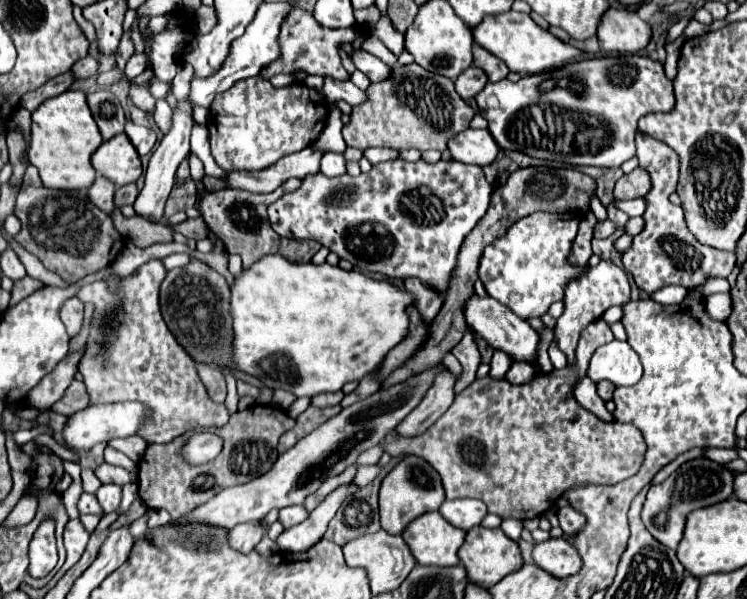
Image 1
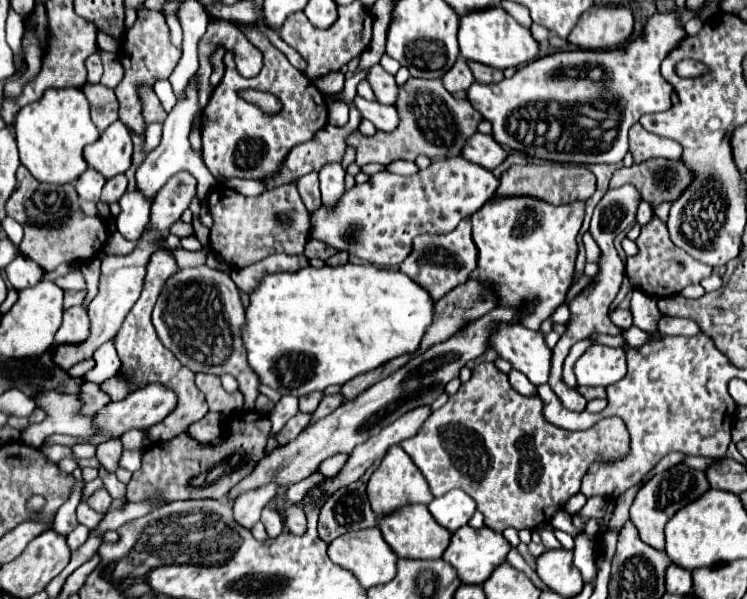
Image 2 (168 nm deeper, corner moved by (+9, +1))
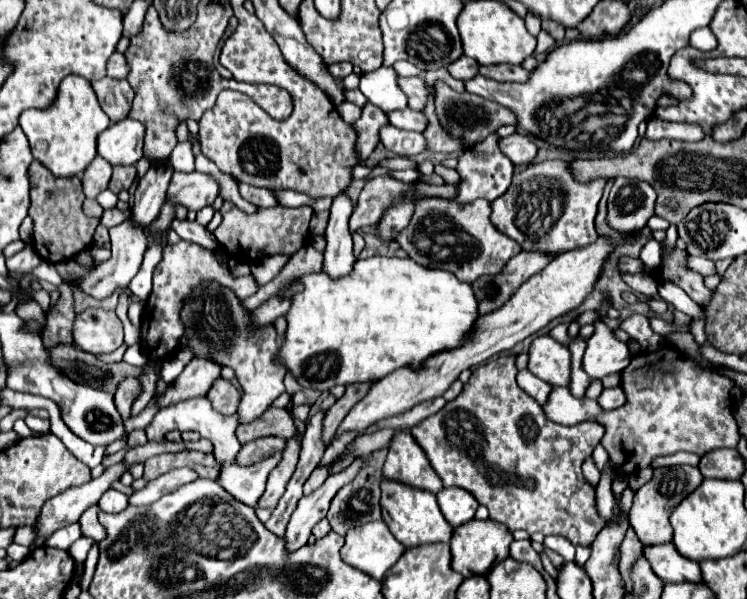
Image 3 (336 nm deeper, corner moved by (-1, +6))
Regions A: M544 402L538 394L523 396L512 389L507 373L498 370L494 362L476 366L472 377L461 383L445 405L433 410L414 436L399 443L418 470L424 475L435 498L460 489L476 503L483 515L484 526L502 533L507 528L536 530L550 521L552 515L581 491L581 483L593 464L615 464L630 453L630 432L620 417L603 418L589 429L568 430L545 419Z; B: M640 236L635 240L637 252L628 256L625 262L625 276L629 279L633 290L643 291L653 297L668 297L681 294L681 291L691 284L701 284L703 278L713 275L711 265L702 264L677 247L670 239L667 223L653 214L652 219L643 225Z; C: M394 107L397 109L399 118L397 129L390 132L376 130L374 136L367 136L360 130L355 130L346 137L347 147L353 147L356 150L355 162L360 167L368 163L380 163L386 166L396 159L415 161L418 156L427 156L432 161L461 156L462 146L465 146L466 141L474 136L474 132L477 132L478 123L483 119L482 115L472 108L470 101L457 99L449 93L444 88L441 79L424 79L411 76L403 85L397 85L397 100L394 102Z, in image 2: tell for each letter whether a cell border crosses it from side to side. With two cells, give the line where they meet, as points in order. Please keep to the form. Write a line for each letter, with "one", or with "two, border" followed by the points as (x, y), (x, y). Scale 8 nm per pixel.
A: one
B: one
C: one

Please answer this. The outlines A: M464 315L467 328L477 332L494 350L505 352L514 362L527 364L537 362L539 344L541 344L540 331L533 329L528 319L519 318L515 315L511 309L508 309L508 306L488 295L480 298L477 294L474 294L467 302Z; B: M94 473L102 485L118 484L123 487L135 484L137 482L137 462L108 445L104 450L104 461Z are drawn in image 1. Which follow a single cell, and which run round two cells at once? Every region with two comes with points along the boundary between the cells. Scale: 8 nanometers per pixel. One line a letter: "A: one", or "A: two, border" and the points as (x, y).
A: one
B: two, border (103, 461), (128, 469), (136, 474)

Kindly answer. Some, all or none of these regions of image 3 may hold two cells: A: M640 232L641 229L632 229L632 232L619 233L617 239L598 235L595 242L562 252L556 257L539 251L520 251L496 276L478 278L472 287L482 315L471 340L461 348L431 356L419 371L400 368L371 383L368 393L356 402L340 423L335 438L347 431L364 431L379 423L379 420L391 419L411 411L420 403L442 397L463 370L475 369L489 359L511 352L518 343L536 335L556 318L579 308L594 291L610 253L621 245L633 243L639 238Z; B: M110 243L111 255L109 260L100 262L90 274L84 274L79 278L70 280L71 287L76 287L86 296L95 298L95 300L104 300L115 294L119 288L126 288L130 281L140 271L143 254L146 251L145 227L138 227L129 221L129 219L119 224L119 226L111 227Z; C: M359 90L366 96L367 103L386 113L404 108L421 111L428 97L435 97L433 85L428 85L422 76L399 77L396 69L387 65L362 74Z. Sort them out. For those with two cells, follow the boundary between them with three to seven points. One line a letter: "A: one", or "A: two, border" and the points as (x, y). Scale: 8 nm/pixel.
A: two, border (554, 258), (540, 271), (530, 275), (500, 307), (482, 314)
B: one
C: two, border (399, 77), (397, 84), (403, 91), (409, 107)

